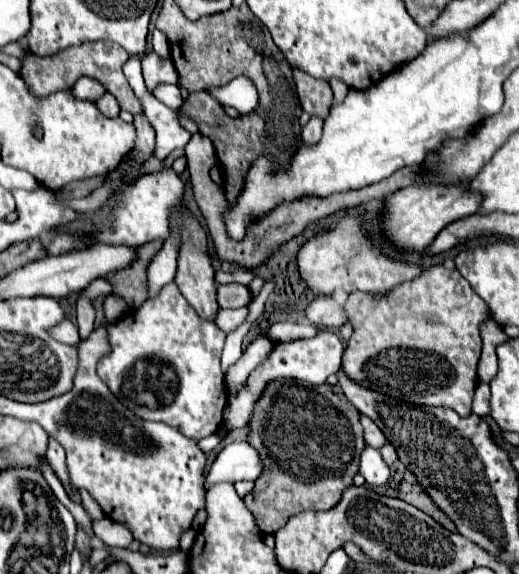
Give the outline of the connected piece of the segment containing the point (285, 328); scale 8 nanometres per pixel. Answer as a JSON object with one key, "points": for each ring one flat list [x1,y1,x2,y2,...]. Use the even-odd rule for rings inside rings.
{"points":[[274,323,268,329,268,339,274,343,286,343,292,339,302,339,302,337,312,337,316,333,316,327,306,325,306,323]]}

